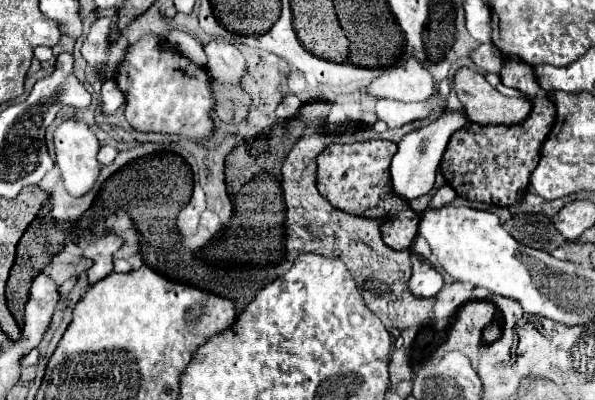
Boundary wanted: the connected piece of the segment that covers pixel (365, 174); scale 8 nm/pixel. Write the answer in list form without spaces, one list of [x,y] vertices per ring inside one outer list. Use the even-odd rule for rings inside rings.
[[[371,140],[371,142],[355,142],[355,144],[335,144],[329,146],[319,156],[319,192],[327,198],[335,208],[367,218],[387,216],[387,224],[381,228],[383,242],[393,250],[409,250],[413,238],[417,236],[419,214],[413,214],[409,202],[397,198],[391,188],[389,164],[391,156],[397,151],[397,144],[387,140]]]

